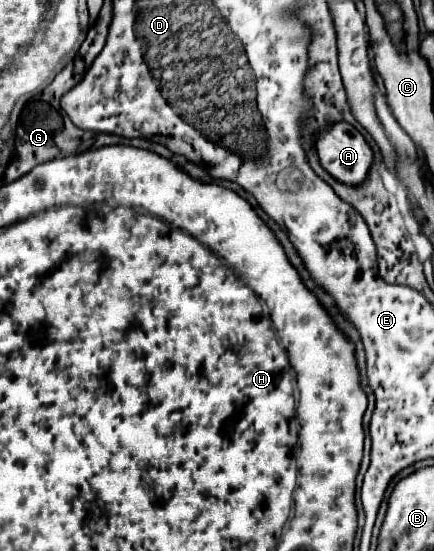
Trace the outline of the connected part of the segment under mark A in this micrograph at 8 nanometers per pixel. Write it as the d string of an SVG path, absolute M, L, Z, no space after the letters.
M335 123L317 137L319 161L335 179L347 185L363 183L373 163L365 137L349 123Z

